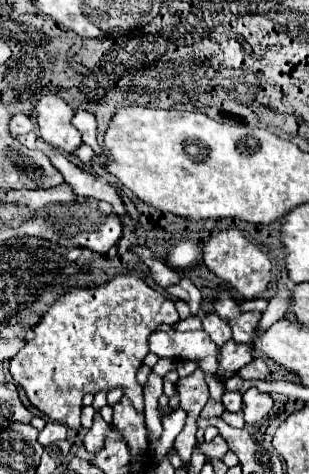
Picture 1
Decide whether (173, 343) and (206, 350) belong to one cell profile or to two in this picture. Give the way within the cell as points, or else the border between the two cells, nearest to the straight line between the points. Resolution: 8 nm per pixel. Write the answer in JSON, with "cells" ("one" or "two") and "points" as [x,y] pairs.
{"cells":"one","points":[[180,345]]}

